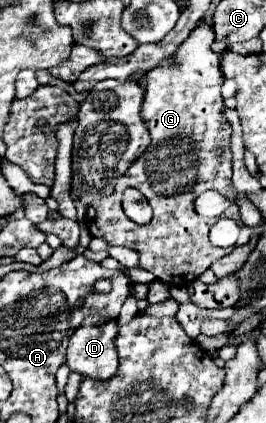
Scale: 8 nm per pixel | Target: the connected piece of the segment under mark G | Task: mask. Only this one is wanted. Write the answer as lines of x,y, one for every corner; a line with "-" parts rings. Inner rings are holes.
199,22
173,56
145,74
141,114
151,134
151,146
129,166
127,174
119,176
115,194
97,198
87,206
85,224
91,236
103,238
111,246
133,248
139,254
139,268
145,268
161,282
175,286
187,286
217,258
231,252
231,248
215,248
207,240
215,218
201,218
193,208
195,198
205,190
219,190
225,198
237,198
231,184
231,124
223,114
221,96
225,76
221,72
219,56
211,50
213,42
213,28
-
127,186
141,190
151,202
153,218
149,224
135,224
125,216
121,192

